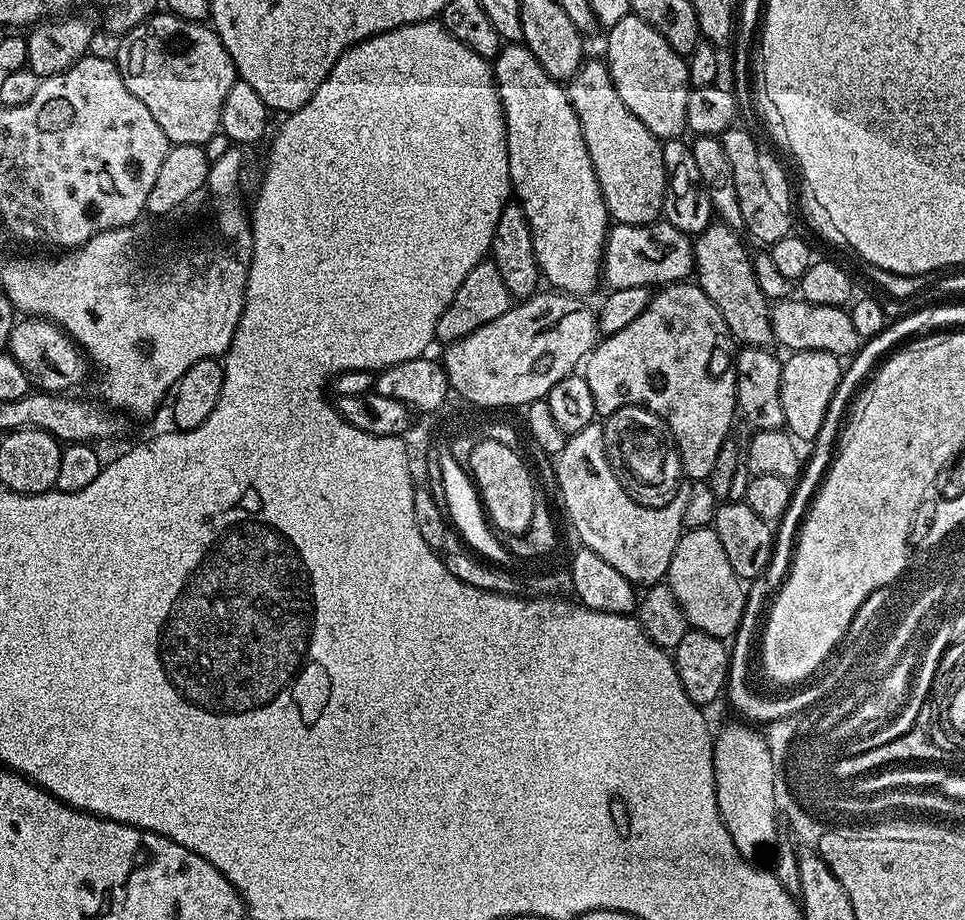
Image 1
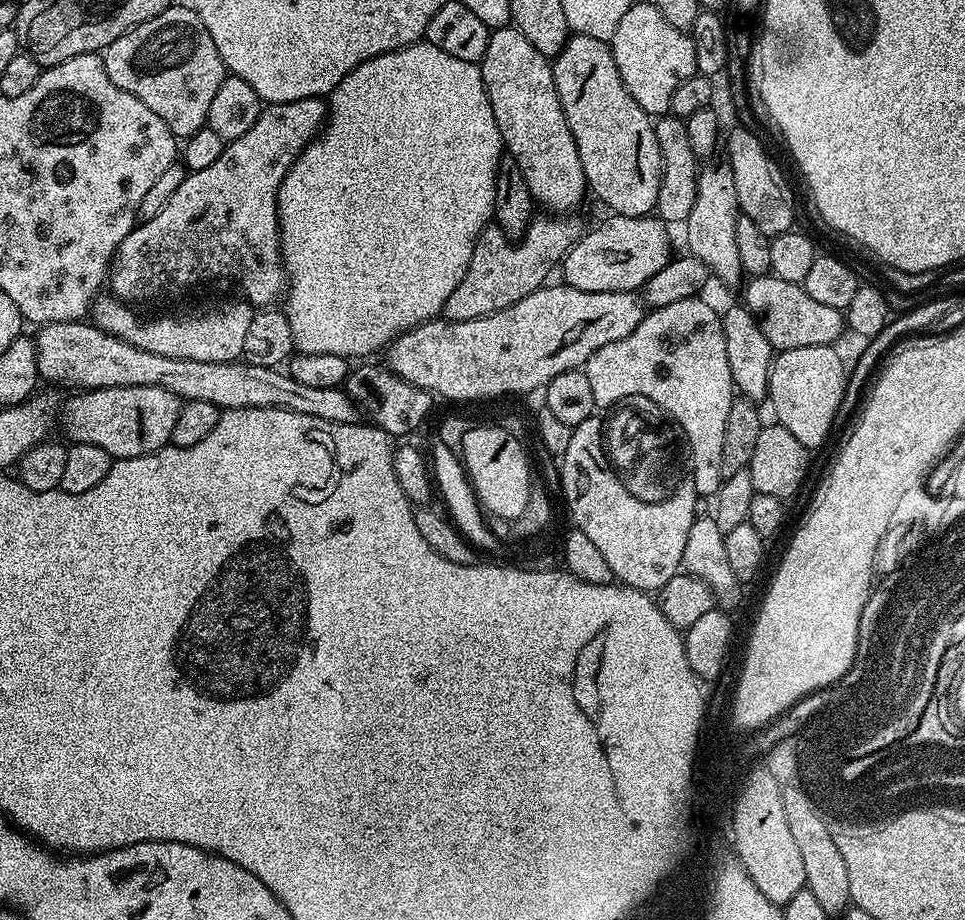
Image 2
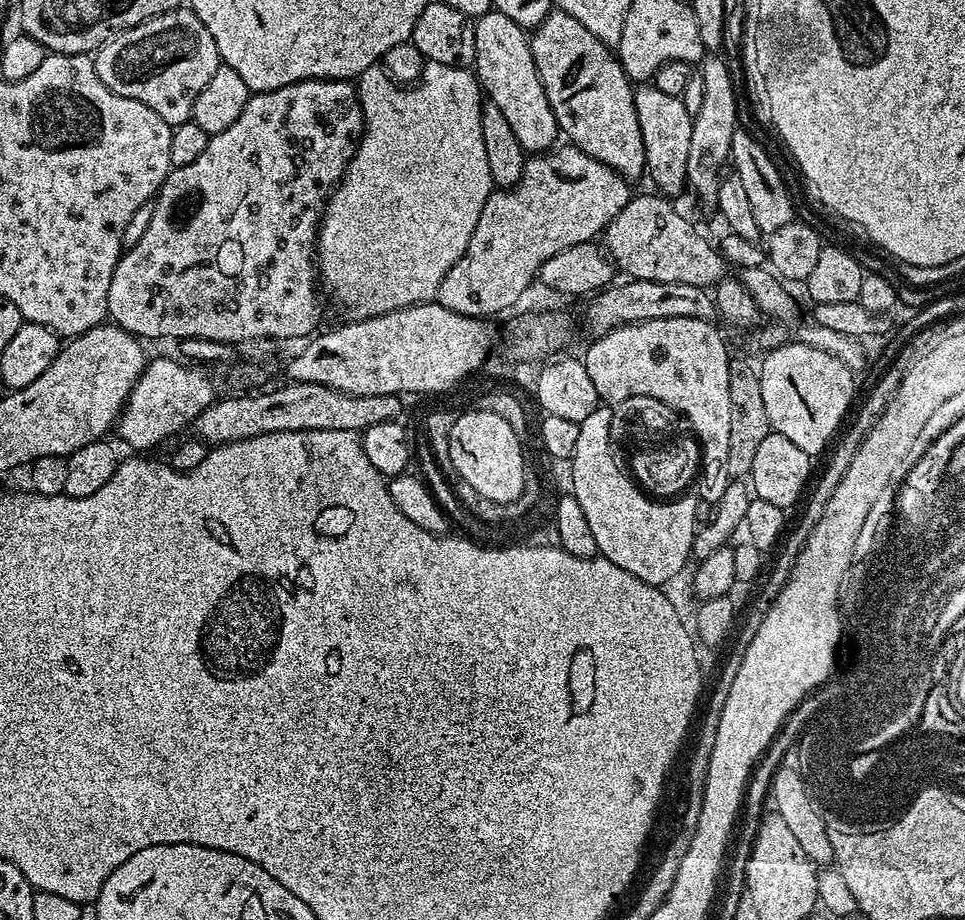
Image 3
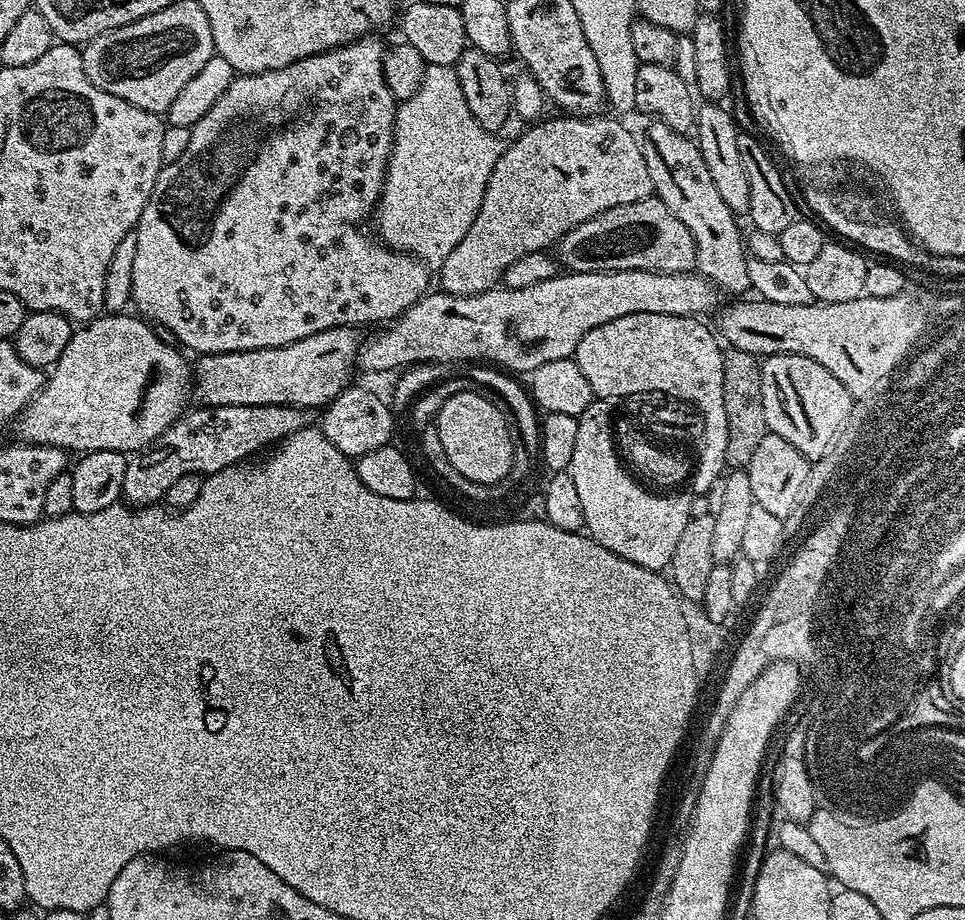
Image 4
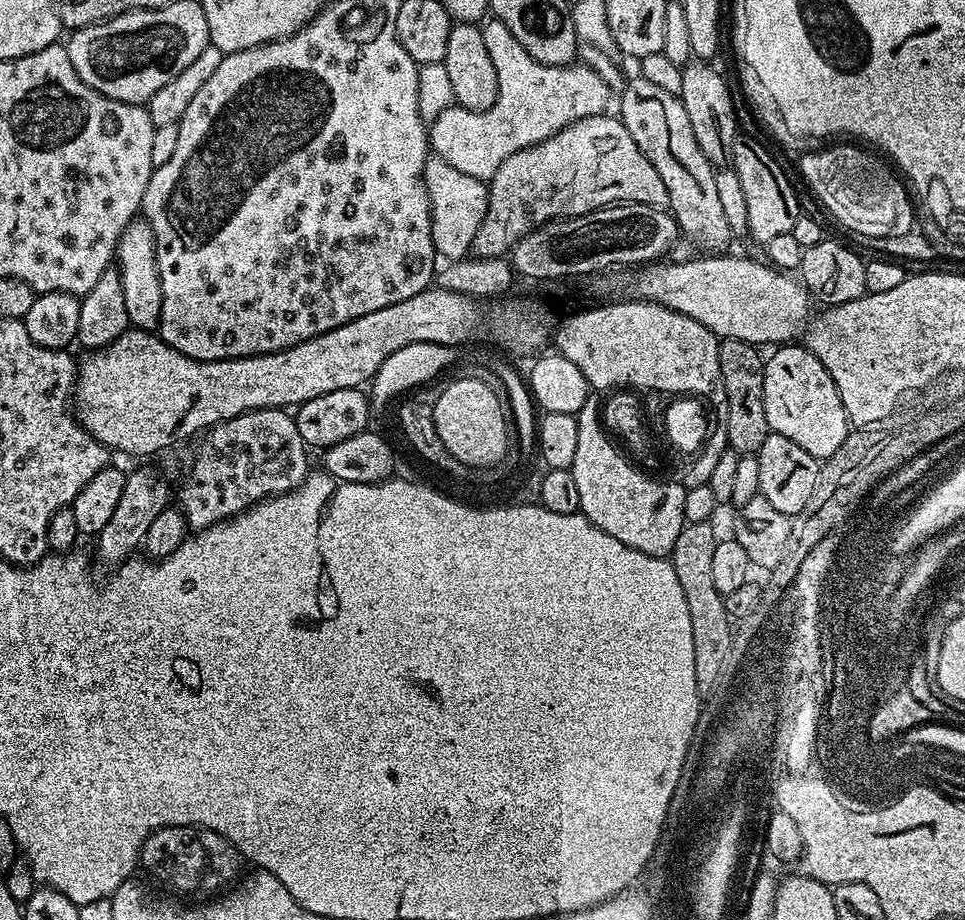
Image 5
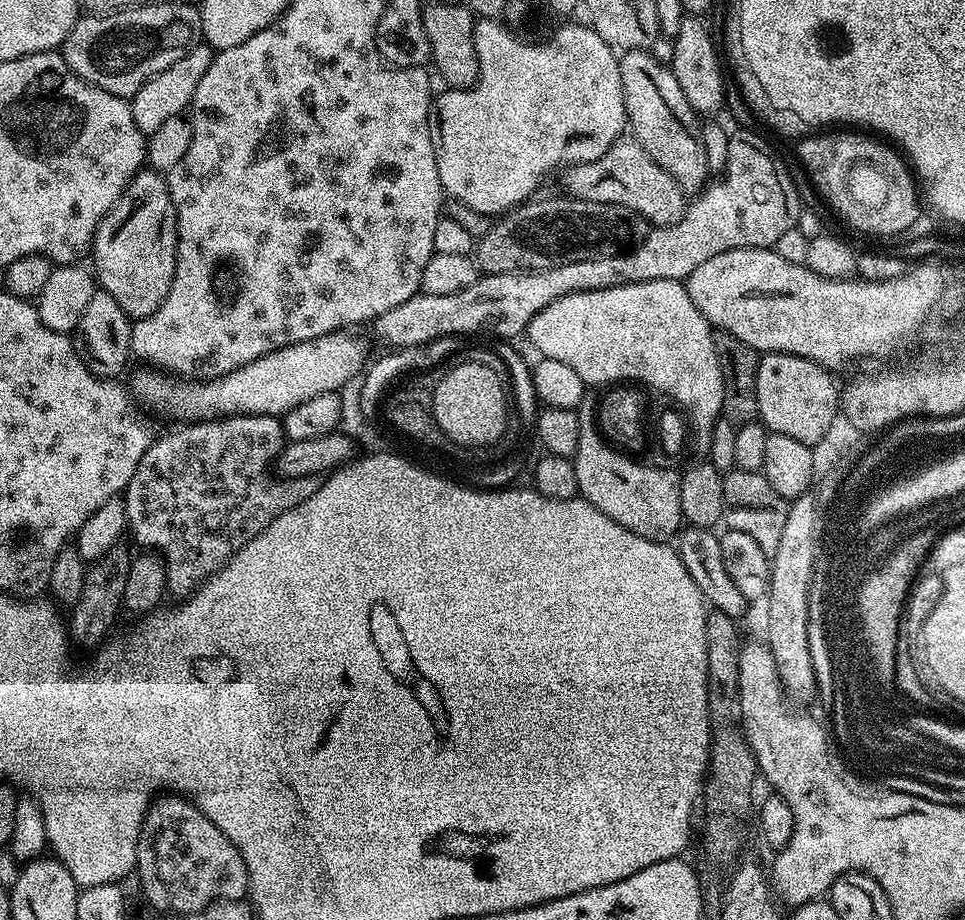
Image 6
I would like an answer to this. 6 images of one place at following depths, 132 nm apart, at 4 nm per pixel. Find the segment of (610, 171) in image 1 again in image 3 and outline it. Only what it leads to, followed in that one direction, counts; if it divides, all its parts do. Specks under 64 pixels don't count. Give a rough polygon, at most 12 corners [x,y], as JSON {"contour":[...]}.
{"contour":[[554,10],[531,33],[561,133],[625,178],[646,154],[617,53]]}

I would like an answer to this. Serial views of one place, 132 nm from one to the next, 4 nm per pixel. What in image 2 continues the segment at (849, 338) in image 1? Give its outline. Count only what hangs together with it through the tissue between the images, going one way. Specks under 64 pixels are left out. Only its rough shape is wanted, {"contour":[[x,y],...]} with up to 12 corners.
{"contour":[[774,275],[743,285],[743,307],[774,350],[835,345],[841,309]]}

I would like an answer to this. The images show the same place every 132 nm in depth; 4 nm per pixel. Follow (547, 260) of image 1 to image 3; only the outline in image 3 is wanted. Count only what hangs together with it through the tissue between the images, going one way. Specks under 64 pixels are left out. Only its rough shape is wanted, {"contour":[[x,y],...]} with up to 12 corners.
{"contour":[[474,20],[474,71],[525,153],[561,135],[529,33]]}

